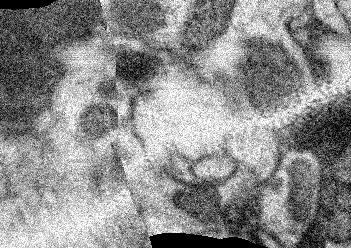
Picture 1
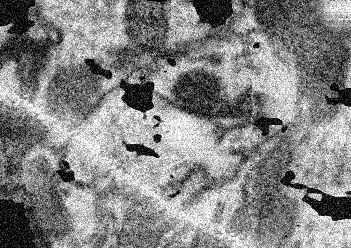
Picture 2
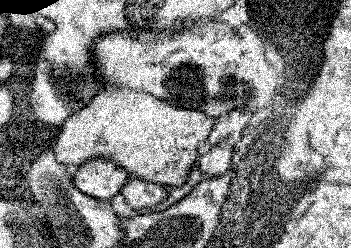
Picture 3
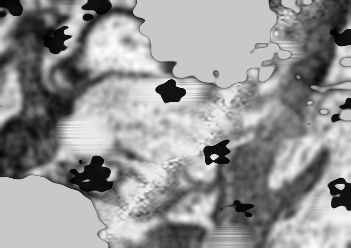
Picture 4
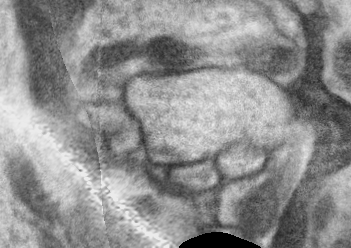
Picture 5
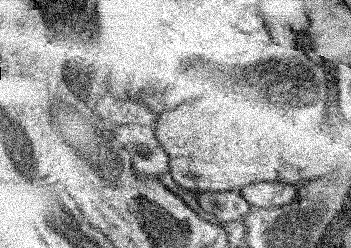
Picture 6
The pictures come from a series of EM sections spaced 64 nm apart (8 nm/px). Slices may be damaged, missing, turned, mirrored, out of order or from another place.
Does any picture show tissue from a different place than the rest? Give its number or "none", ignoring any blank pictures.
none

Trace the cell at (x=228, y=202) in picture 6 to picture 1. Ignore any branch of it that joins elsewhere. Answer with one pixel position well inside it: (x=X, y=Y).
(x=214, y=168)

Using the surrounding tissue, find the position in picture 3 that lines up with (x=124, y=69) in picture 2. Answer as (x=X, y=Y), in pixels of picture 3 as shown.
(x=122, y=67)

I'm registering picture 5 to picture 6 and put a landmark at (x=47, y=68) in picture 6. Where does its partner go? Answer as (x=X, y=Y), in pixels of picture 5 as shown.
(x=18, y=97)

